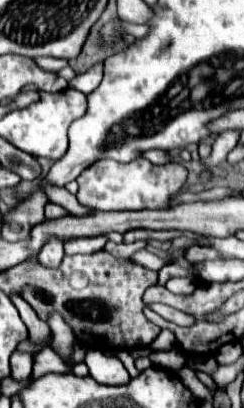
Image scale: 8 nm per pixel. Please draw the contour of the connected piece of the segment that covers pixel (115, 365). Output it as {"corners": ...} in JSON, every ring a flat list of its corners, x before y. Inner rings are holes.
{"corners":[[88,353,86,365,90,369,90,377,104,385,124,385,130,381,128,371,124,369,122,361,114,355,104,353]]}

